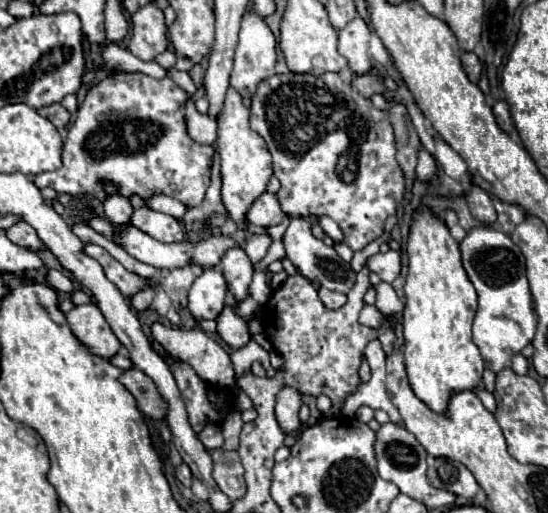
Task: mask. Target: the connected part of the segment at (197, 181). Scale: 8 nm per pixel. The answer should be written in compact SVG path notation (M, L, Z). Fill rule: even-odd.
M111 73L101 83L93 85L87 93L83 105L77 111L75 123L69 127L67 139L69 143L63 147L63 165L51 173L39 173L33 177L33 183L43 187L53 187L57 193L81 195L91 193L97 199L105 199L105 193L99 185L99 179L111 179L121 187L121 195L131 197L139 195L149 199L157 193L179 199L185 207L195 207L203 201L209 179L211 179L211 157L215 153L213 147L195 143L187 135L185 127L185 101L187 93L173 83L173 79L153 79L145 73Z

